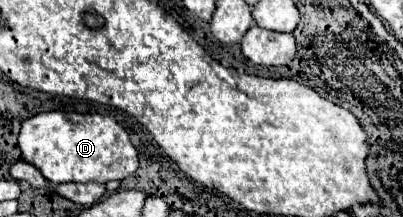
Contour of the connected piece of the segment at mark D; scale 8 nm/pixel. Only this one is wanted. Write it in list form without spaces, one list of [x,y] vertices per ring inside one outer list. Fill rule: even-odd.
[[[39,112],[39,114],[35,114],[35,116],[31,116],[31,118],[27,118],[27,120],[23,120],[21,122],[21,132],[19,132],[19,140],[17,140],[17,146],[21,148],[21,158],[27,162],[27,164],[31,164],[31,166],[35,166],[49,182],[55,182],[55,184],[59,184],[59,182],[97,182],[97,184],[107,184],[109,180],[125,180],[127,176],[131,176],[131,174],[135,174],[135,170],[139,168],[139,160],[137,160],[137,150],[135,150],[135,146],[131,144],[131,140],[129,140],[129,134],[117,124],[117,120],[113,118],[113,116],[103,116],[103,114],[79,114],[79,112]]]

